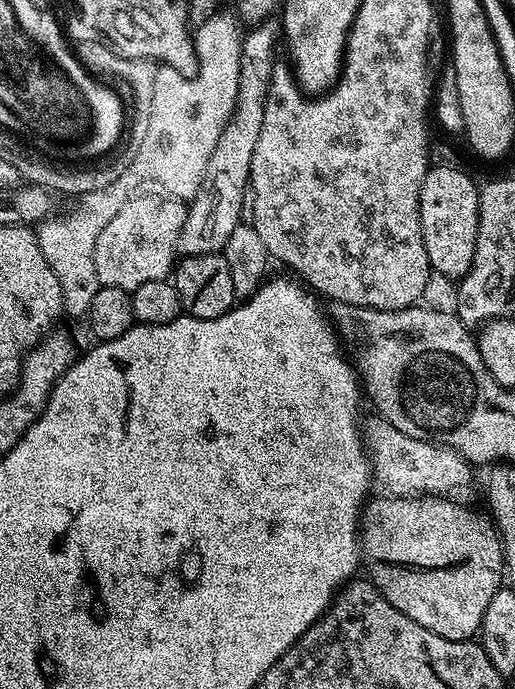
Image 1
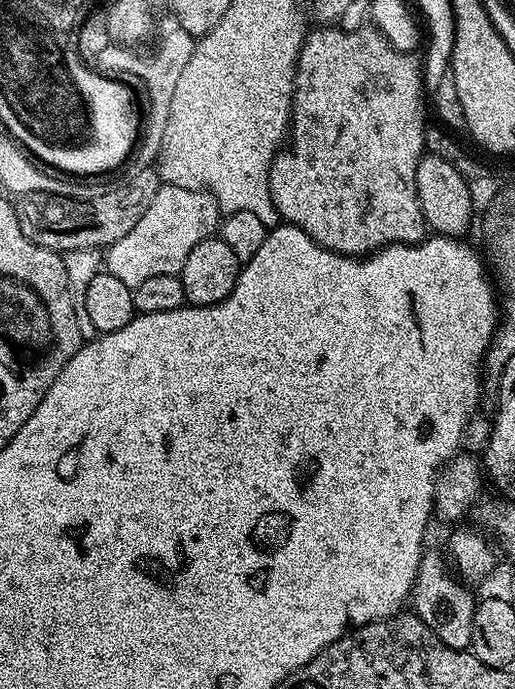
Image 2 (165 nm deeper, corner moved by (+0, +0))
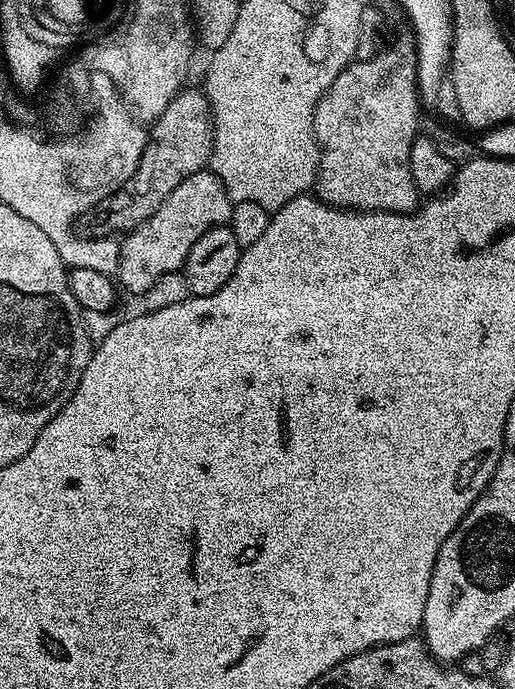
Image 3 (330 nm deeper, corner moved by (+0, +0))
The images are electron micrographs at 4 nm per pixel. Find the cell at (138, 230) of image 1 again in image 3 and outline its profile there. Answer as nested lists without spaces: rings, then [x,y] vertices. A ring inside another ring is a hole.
[[[205,170],[190,174],[186,182],[174,186],[170,190],[170,198],[146,218],[138,227],[132,229],[120,240],[120,267],[118,284],[128,292],[142,294],[162,278],[162,274],[179,272],[184,267],[186,258],[193,248],[194,242],[202,238],[212,228],[227,225],[232,217],[233,201],[216,176],[215,172]]]

